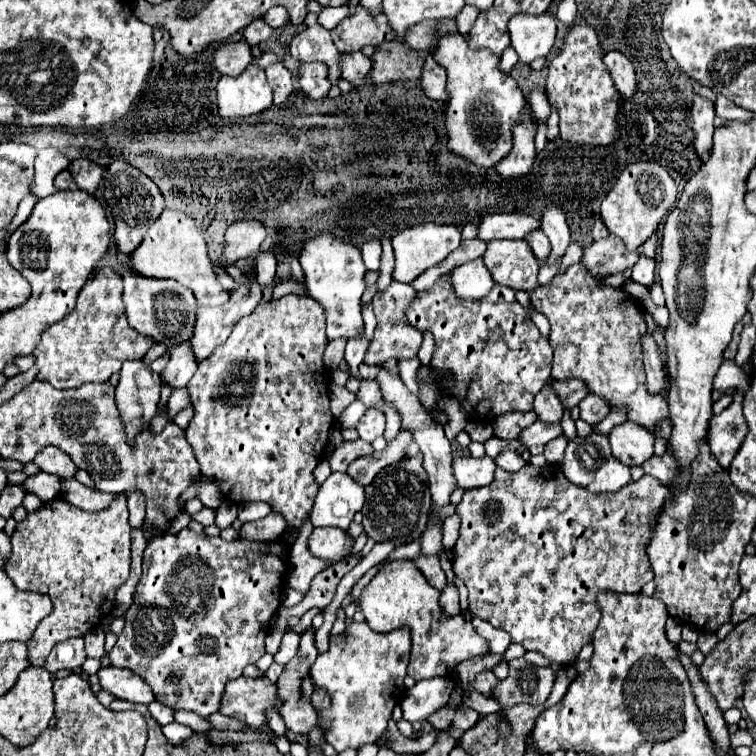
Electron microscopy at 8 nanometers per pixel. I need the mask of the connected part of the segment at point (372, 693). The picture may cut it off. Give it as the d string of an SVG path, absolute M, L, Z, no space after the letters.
M351 622L343 634L329 640L329 650L317 656L315 664L311 666L311 680L315 686L327 688L331 694L331 706L321 714L319 724L325 726L325 738L337 752L343 752L347 748L359 750L363 744L377 742L379 736L385 732L387 722L391 718L391 710L399 702L399 696L403 696L405 692L403 678L407 674L409 652L411 636L407 626L389 634L379 634L373 632L365 622Z

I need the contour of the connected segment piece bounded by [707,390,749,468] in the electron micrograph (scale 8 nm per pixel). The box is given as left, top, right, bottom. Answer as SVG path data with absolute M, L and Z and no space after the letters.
M737 390L733 394L733 402L729 404L729 408L725 408L721 414L713 416L709 422L709 434L707 434L707 442L711 446L713 456L717 458L717 462L727 468L735 456L735 452L741 448L741 442L745 440L749 426L747 420L741 412L741 400L743 394Z

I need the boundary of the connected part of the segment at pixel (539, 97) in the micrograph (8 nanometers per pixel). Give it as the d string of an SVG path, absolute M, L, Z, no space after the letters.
M535 88L535 90L529 94L529 104L531 104L531 112L535 112L535 120L537 120L537 122L547 120L549 112L551 112L551 106L549 106L549 102L547 102L547 96L545 96L539 88Z

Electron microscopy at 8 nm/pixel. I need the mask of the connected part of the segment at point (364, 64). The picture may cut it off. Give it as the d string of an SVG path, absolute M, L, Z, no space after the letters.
M343 52L339 54L339 68L345 80L349 80L355 86L363 86L367 80L367 72L371 72L371 60L363 52Z

